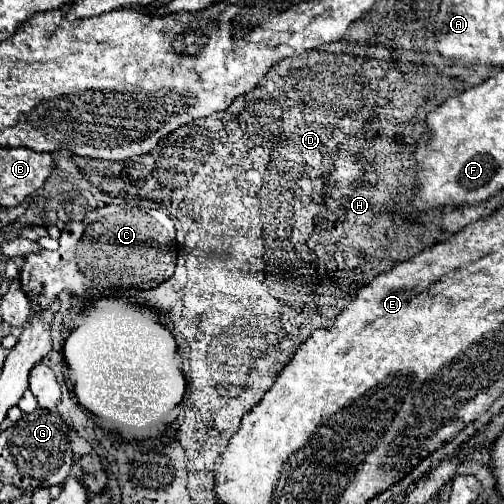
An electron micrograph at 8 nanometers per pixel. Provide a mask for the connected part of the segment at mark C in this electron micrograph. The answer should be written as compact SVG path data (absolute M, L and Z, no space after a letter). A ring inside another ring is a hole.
M116 203L102 205L96 211L90 211L80 223L70 221L64 225L58 253L46 249L30 253L24 259L24 267L20 271L20 285L28 299L40 309L48 309L62 291L82 295L88 287L126 287L124 281L130 279L138 281L138 287L142 289L156 287L166 281L176 269L178 253L174 237L174 221L164 211ZM82 231L86 231L90 247L86 247L86 253L76 253L78 239L84 239ZM74 239L76 251L72 251Z

